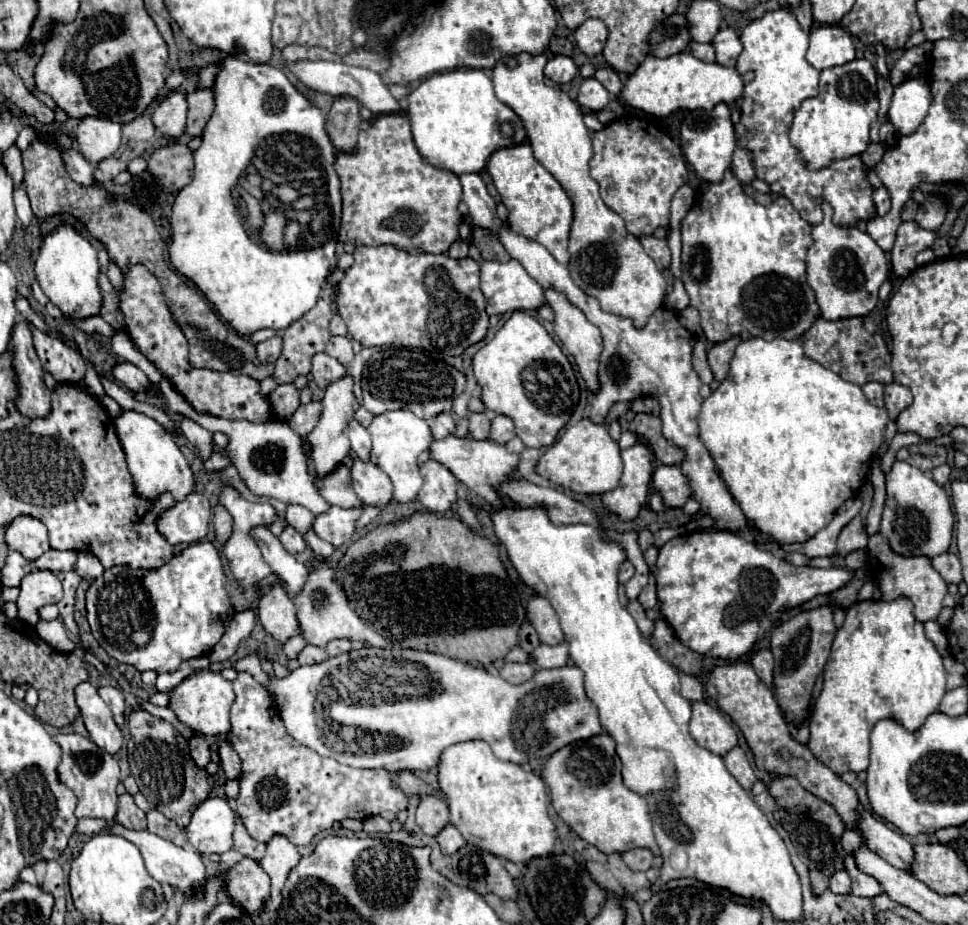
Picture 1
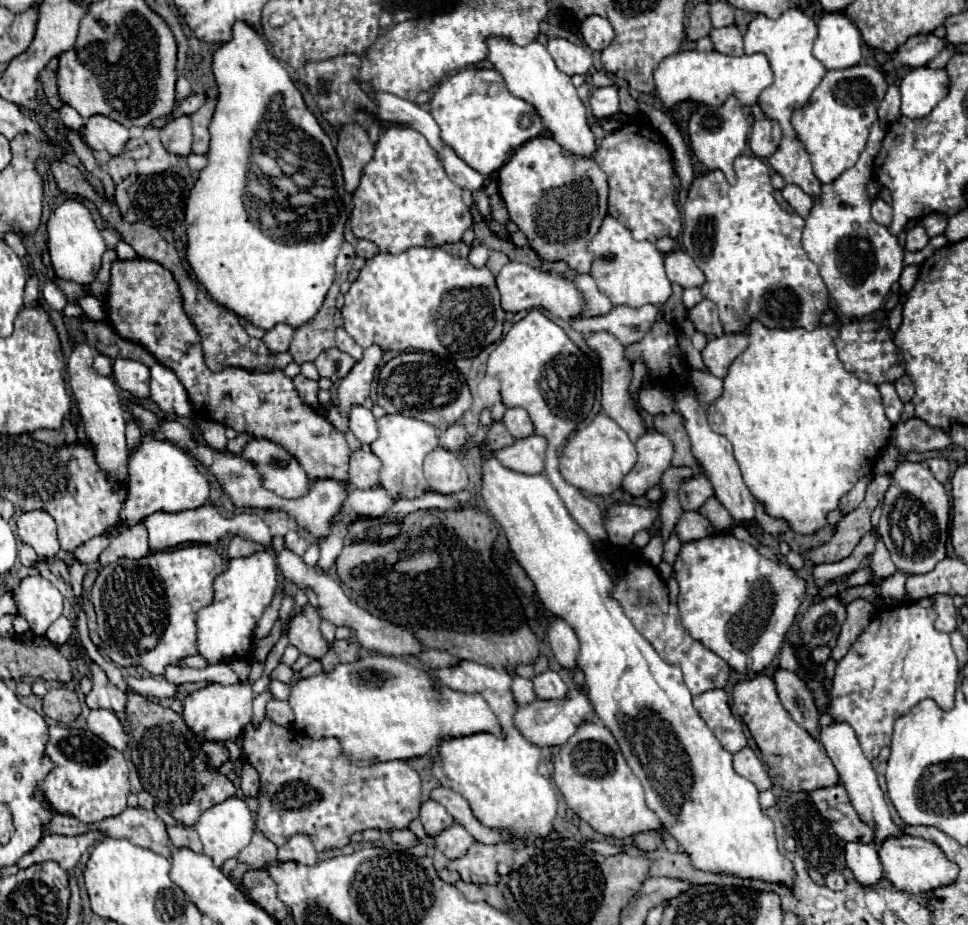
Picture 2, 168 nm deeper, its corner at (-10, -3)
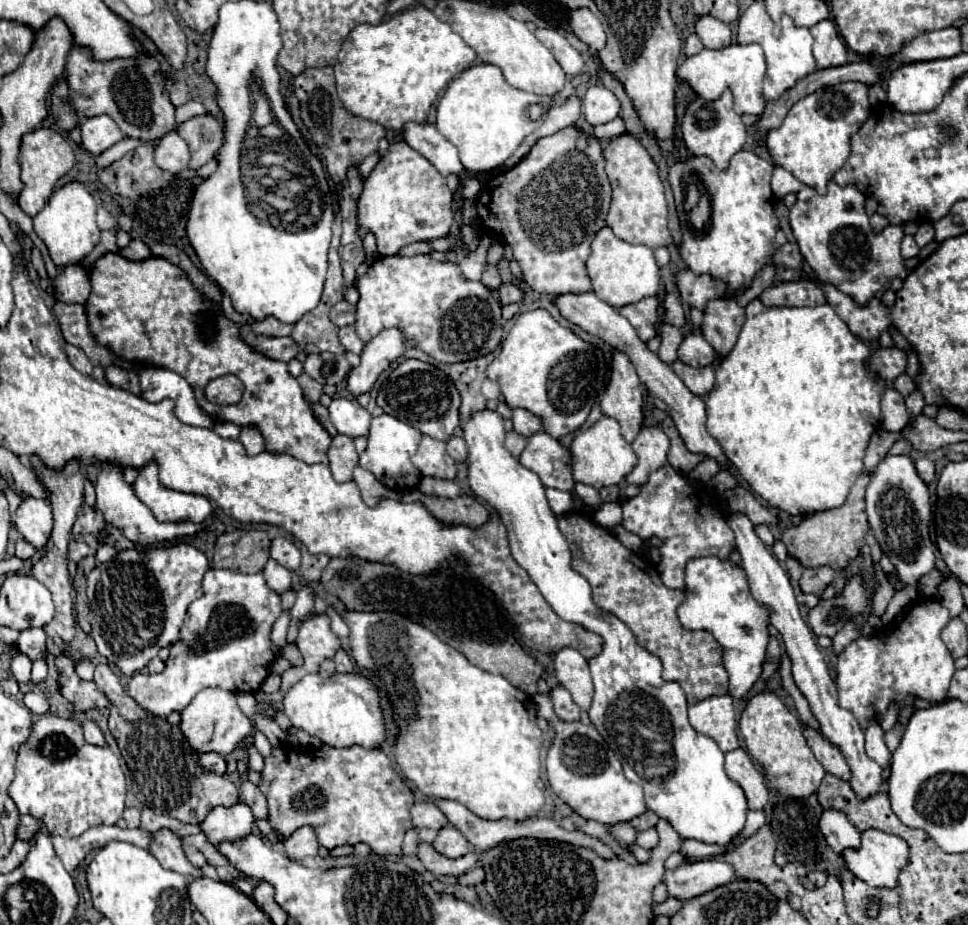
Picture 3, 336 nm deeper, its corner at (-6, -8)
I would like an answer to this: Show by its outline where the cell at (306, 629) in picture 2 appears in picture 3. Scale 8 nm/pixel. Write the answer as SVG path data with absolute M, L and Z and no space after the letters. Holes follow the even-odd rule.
M312 615L302 623L296 645L304 657L304 665L294 669L294 673L282 675L282 691L288 691L304 673L318 673L320 663L334 657L334 653L342 647L342 641L330 631L328 615Z

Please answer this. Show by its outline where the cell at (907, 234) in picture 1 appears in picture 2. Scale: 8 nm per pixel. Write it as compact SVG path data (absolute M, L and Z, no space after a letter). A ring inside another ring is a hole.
M916 224L916 226L908 232L904 248L906 248L908 252L918 252L918 250L922 250L922 248L928 244L928 240L930 240L930 238L928 238L926 230L922 228L922 224Z

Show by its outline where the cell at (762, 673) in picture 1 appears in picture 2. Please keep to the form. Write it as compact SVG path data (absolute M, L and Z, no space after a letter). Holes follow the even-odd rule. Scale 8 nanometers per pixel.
M776 670L774 682L778 688L778 696L788 714L814 738L818 738L818 712L814 706L814 698L804 682L788 670Z

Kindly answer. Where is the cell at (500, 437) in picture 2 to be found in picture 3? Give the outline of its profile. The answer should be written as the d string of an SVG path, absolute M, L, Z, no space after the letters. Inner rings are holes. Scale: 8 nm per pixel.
M514 431L506 433L504 447L506 447L506 449L508 449L508 451L514 455L514 457L518 457L518 455L522 453L524 445L526 445L526 439L524 439L524 437L518 437L518 433L514 433Z

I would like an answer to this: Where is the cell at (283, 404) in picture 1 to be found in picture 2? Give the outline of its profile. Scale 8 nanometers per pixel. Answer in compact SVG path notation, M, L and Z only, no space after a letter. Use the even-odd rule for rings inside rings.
M298 374L296 378L294 378L294 386L296 386L296 390L298 390L298 394L300 394L300 398L308 404L308 406L312 406L312 408L318 408L320 404L318 404L318 382L316 380L308 380L304 374Z

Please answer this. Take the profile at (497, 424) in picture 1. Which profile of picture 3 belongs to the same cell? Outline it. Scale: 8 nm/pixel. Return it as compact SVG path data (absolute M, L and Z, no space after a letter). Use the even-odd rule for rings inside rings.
M514 409L514 415L512 415L512 425L514 425L514 431L522 437L532 437L534 433L538 433L542 429L542 423L538 421L538 417L534 417L530 411L526 409Z

